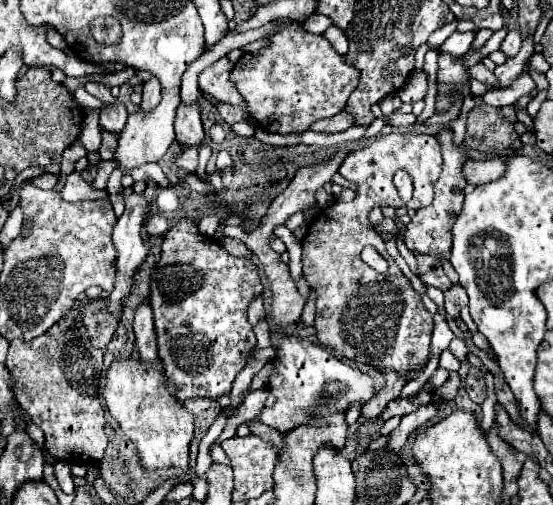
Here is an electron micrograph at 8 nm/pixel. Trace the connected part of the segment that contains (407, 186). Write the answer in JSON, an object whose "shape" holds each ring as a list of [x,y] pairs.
{"shape":[[[398,172],[394,176],[394,184],[398,188],[399,195],[401,199],[410,199],[413,193],[413,182],[409,174],[406,172]]]}

